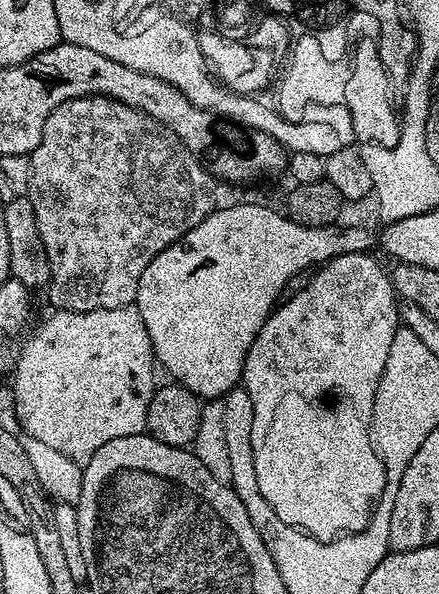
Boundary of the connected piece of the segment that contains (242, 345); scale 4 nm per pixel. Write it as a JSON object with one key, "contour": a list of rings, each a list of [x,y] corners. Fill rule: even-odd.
{"contour":[[[232,204],[229,208],[217,207],[206,219],[198,222],[194,230],[190,230],[181,238],[179,244],[172,244],[162,254],[158,254],[146,266],[146,270],[140,279],[138,294],[134,301],[134,307],[140,312],[142,322],[146,322],[146,334],[150,334],[152,343],[152,355],[159,367],[169,372],[171,379],[180,384],[183,388],[188,388],[205,401],[212,402],[217,398],[223,398],[241,383],[244,374],[244,359],[254,342],[254,338],[262,330],[266,318],[272,313],[273,308],[277,307],[278,301],[285,295],[284,287],[295,278],[299,272],[307,273],[317,266],[323,266],[328,261],[338,258],[342,254],[358,254],[359,252],[368,252],[371,249],[372,236],[364,228],[340,228],[336,224],[327,224],[321,228],[311,228],[302,226],[294,222],[283,211],[275,212],[272,208],[267,208],[264,204]]]}

